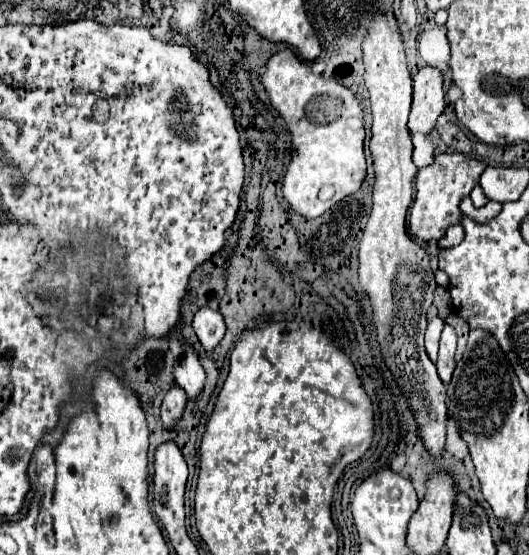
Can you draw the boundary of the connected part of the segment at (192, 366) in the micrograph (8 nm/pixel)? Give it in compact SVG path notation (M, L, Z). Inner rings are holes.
M189 349L181 357L181 363L175 365L175 381L185 391L187 399L197 399L203 393L205 371L203 371L203 367L197 359L197 353L193 349Z

